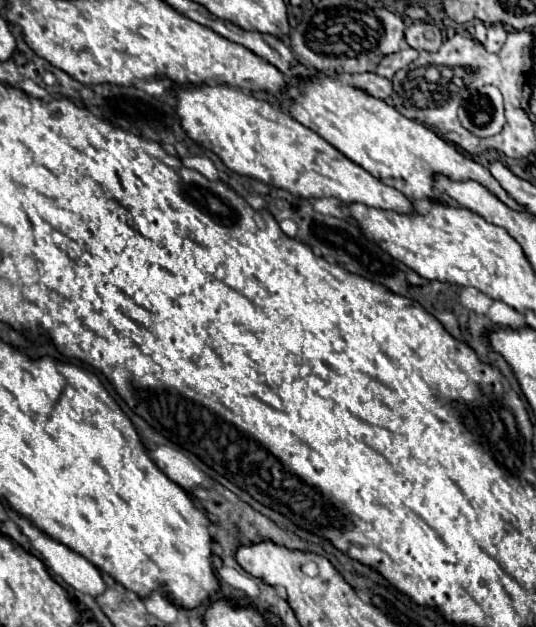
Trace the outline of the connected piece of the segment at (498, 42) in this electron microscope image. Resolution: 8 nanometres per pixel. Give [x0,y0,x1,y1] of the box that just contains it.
[484,24,505,52]

